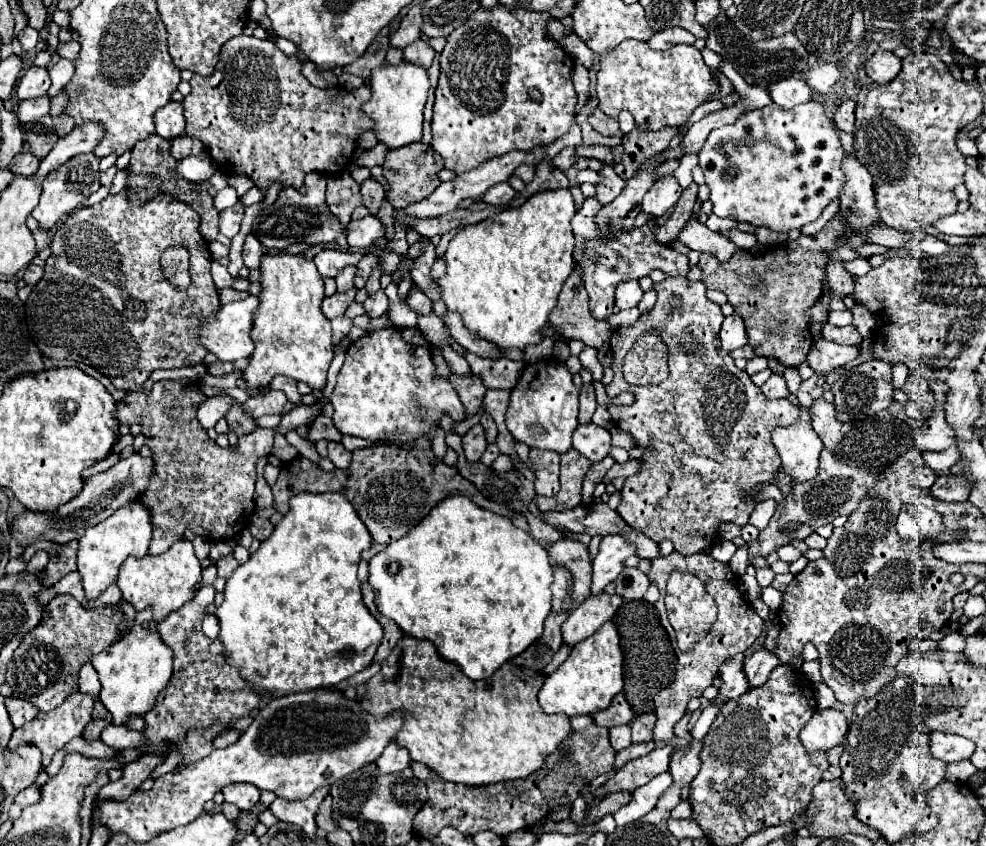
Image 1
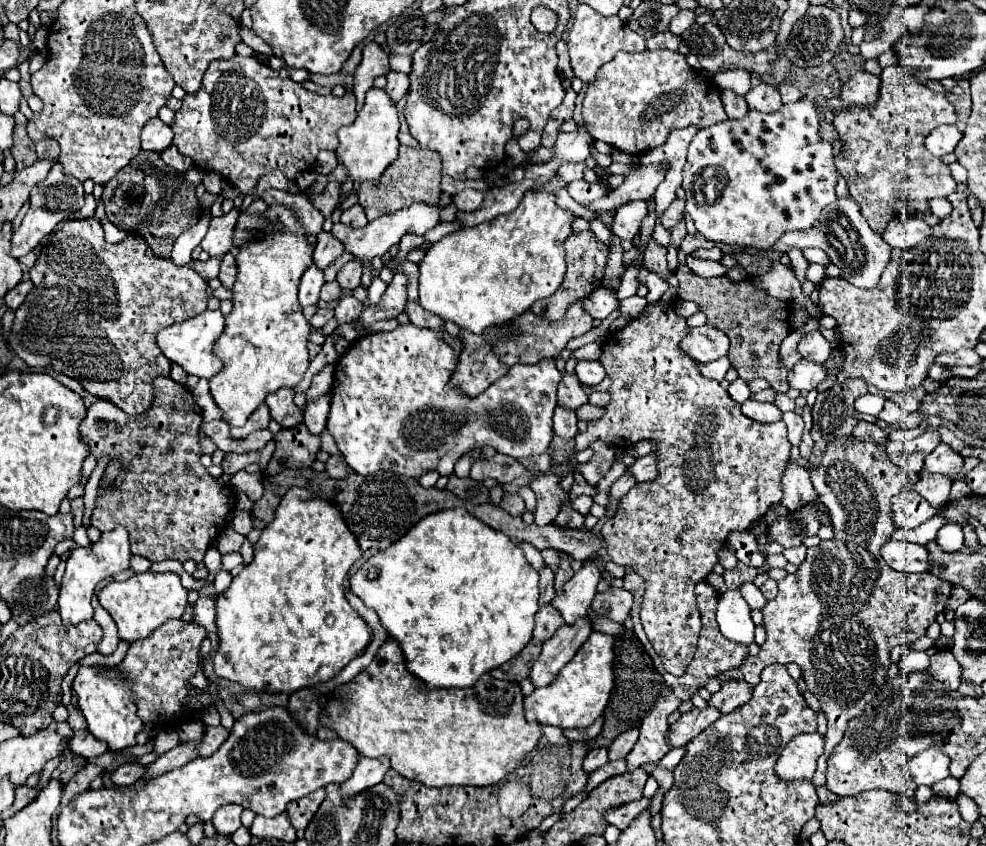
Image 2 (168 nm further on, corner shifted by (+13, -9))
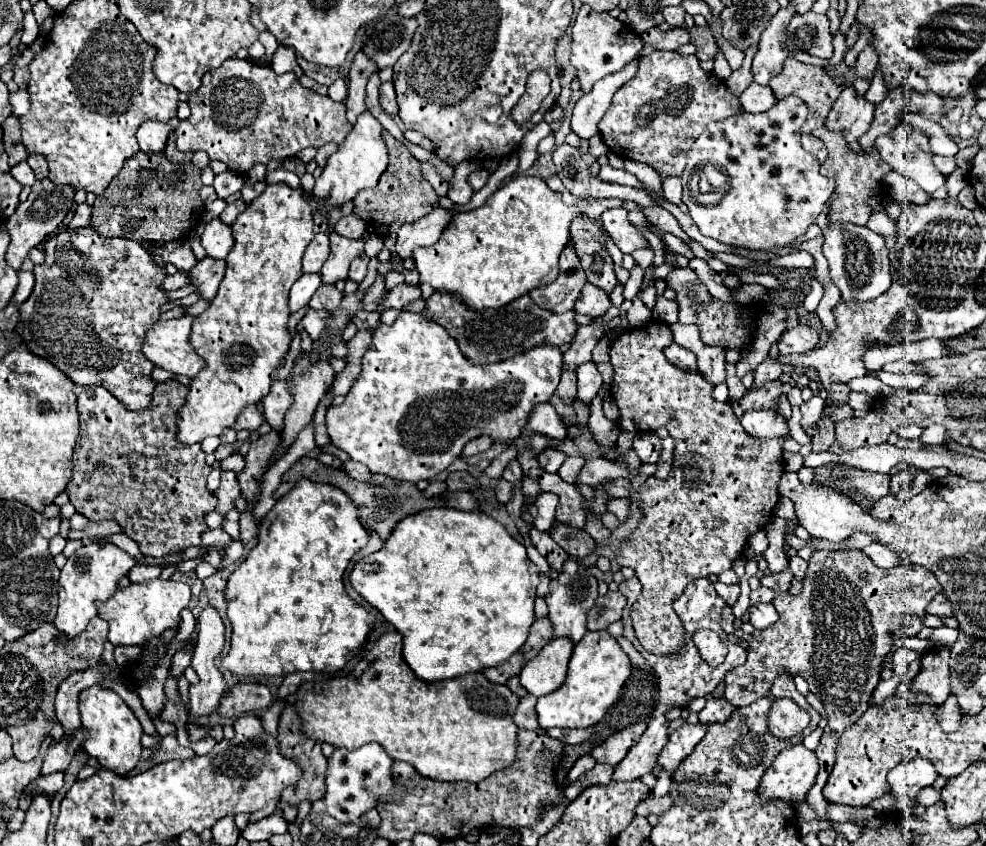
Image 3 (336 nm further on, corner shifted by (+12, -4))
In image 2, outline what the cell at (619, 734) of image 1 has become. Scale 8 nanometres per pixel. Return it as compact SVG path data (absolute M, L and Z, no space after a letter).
M598 747L598 749L592 749L586 759L584 759L584 769L590 773L602 765L608 763L608 749L606 747Z

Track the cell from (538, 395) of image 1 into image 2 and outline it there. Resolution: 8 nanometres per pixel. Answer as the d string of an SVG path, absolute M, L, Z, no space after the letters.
M412 323L398 325L388 333L370 333L354 341L336 361L326 425L326 431L334 437L346 463L360 475L394 471L418 479L432 469L440 475L452 475L454 463L464 453L484 445L490 445L498 453L514 459L534 457L548 451L554 437L552 415L556 409L556 389L562 379L554 359L544 359L534 365L512 365L504 377L474 399L448 387L456 363L458 361L450 345L440 343L434 331Z

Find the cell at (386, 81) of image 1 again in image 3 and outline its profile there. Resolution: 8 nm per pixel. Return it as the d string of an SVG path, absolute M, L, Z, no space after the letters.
M363 112L363 116L357 118L357 122L355 122L353 130L347 134L345 142L327 160L323 174L315 180L311 196L315 198L317 210L321 214L331 212L333 208L343 206L345 202L353 200L359 190L375 188L375 184L379 182L379 176L387 168L387 146L381 138L381 132L383 132L383 126L379 124L379 120L375 120L371 116L371 112Z

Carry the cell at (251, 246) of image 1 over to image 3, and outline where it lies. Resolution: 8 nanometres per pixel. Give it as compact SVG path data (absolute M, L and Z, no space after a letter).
M203 258L191 268L191 284L195 286L195 292L201 294L203 300L211 300L217 294L217 288L225 274L225 260L215 258Z

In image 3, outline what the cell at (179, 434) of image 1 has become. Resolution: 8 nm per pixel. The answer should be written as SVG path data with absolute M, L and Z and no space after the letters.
M167 380L155 386L153 402L149 408L131 412L111 396L105 388L85 386L77 396L77 412L81 420L75 452L73 452L73 478L67 484L69 502L89 522L115 520L123 532L137 542L139 550L149 556L167 556L187 546L201 546L201 534L207 530L205 514L217 504L215 496L205 488L207 474L213 470L205 462L205 452L199 444L185 446L177 440L177 412L185 404L187 386Z

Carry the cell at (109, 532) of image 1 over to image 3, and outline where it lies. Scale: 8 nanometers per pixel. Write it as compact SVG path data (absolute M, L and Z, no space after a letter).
M87 544L67 558L67 564L61 568L59 606L53 620L55 628L63 632L59 638L73 638L81 634L89 620L97 616L95 600L109 600L117 592L119 580L127 576L131 566L135 566L135 560L115 544Z

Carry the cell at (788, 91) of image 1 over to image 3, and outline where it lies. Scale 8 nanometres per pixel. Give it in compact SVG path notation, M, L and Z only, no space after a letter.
M751 82L751 84L743 90L743 94L739 96L739 100L741 100L743 110L749 112L749 114L767 112L767 110L777 102L777 98L775 98L775 94L771 92L769 86L759 86L759 84L755 84L755 82Z

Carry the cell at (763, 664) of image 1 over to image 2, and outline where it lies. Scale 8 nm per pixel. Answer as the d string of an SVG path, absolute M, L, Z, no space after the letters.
M730 679L730 681L726 681L722 685L722 689L718 693L714 693L710 697L708 703L714 705L714 707L718 707L722 713L730 713L736 707L744 705L746 701L750 701L752 691L754 691L754 687L746 685L742 679Z

